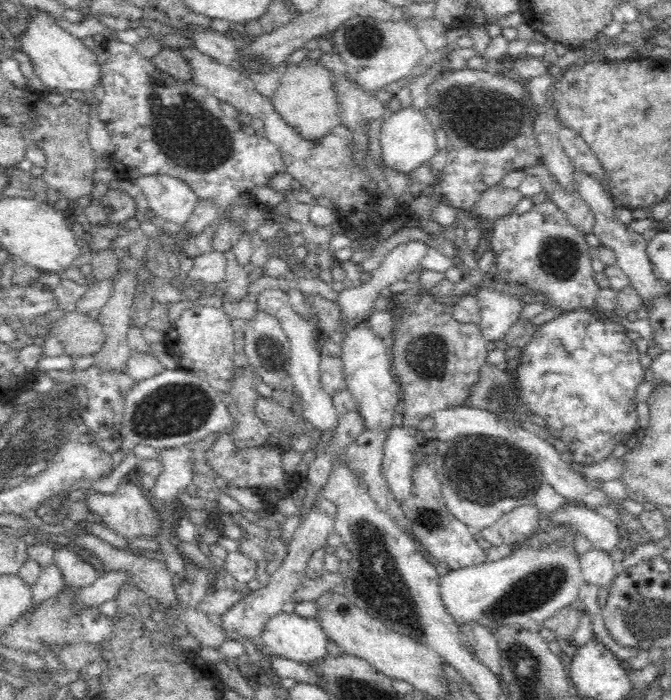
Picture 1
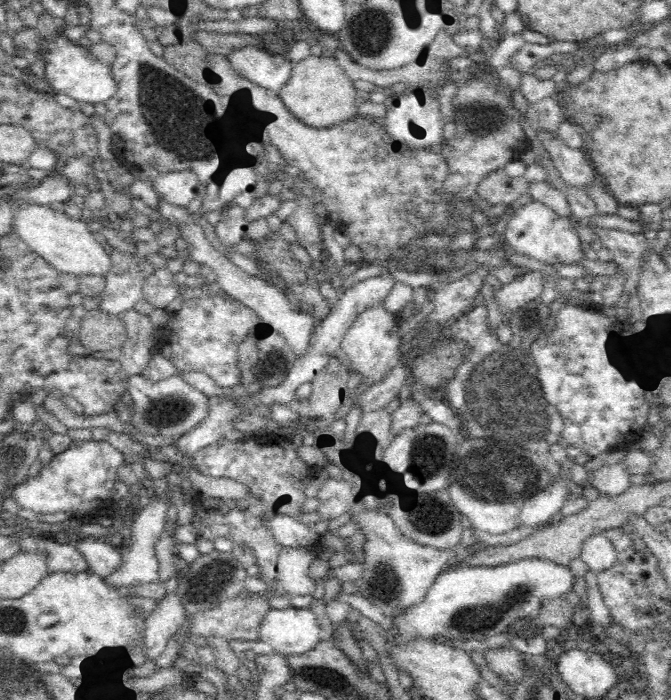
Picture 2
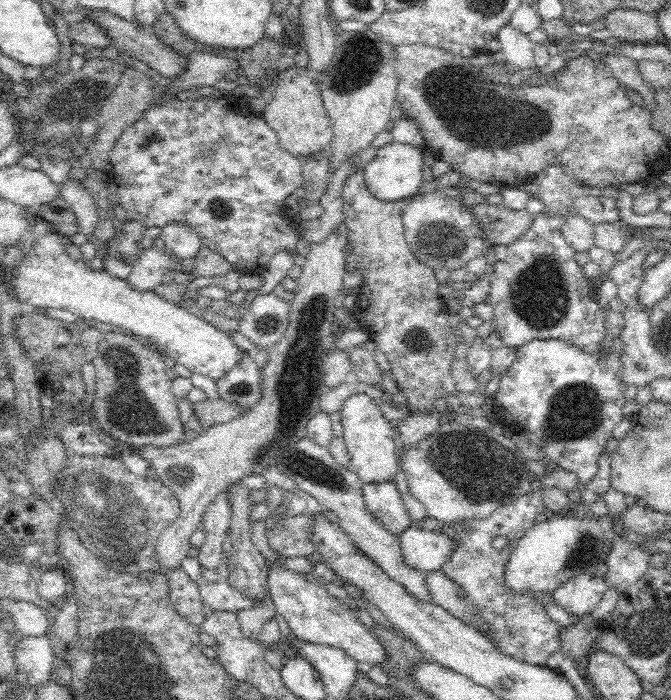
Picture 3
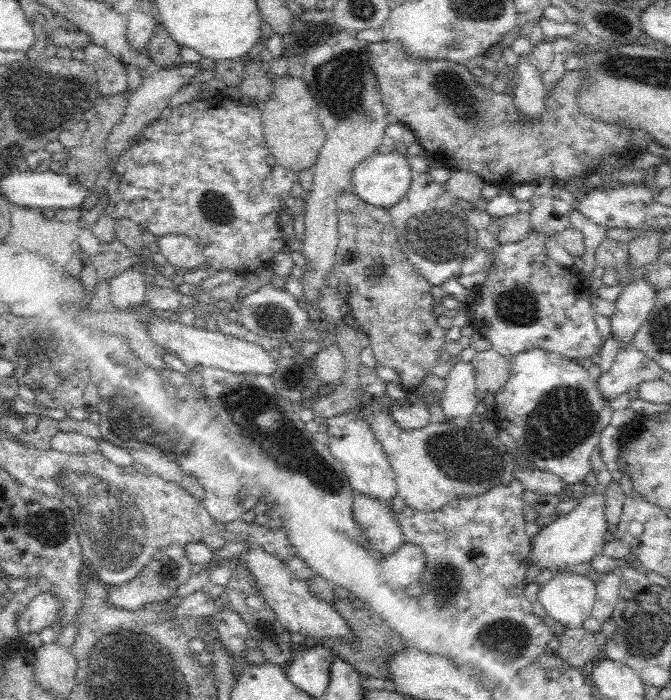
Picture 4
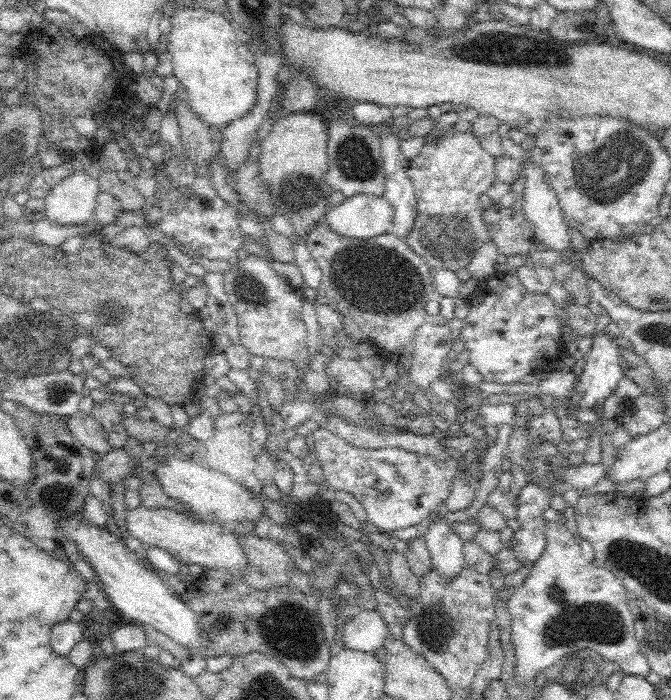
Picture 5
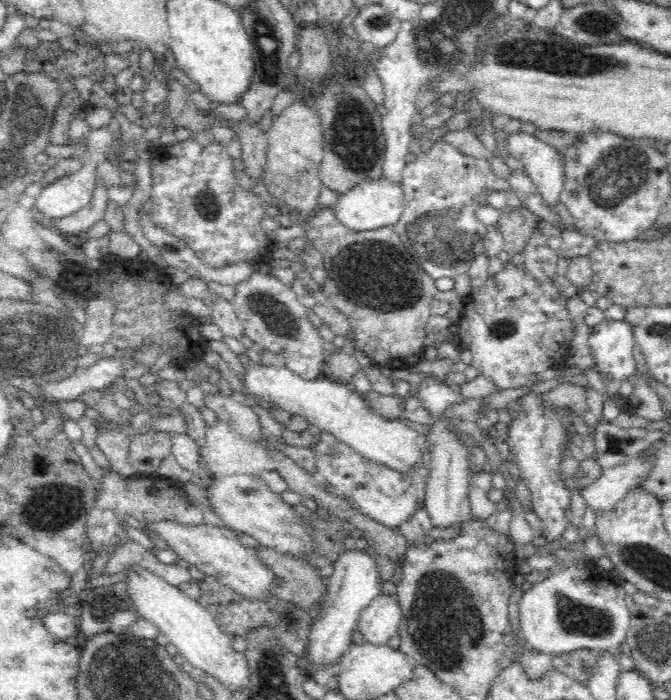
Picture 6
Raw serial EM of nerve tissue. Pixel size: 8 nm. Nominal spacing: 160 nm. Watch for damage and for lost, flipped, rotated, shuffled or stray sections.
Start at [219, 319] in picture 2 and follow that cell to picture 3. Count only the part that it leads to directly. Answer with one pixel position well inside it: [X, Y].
[47, 278]

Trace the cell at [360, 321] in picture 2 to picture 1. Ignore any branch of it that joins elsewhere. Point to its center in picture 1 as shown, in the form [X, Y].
[367, 359]

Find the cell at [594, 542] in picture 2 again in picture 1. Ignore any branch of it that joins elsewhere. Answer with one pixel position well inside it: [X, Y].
[598, 567]

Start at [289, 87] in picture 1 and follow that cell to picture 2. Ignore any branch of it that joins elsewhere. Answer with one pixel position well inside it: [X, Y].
[319, 93]

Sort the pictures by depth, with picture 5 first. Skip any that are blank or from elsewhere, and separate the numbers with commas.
5, 6, 4, 3, 1, 2

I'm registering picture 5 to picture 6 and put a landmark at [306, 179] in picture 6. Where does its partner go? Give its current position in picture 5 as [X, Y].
[306, 179]

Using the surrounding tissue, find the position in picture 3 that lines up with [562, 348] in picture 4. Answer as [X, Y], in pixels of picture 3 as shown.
[566, 351]

